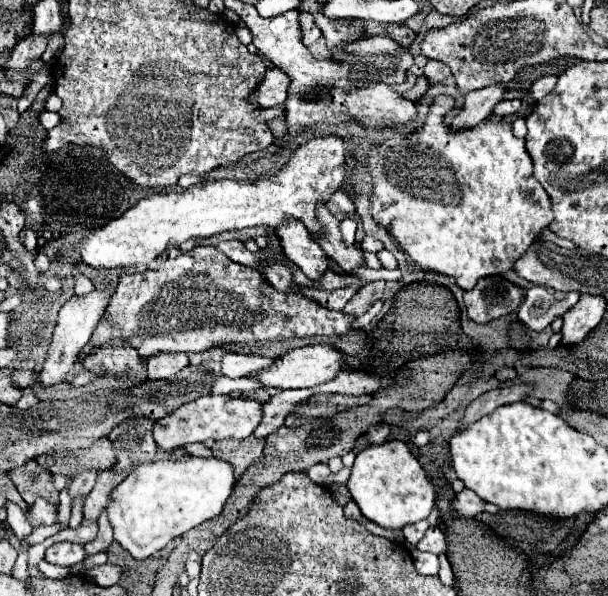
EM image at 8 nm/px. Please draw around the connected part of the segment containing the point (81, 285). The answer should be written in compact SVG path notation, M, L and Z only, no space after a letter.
M74 269L74 279L76 279L76 287L74 287L74 295L76 297L84 297L84 295L88 295L88 293L92 293L94 291L94 285L92 285L92 281L88 279L88 277L84 277L78 269Z

